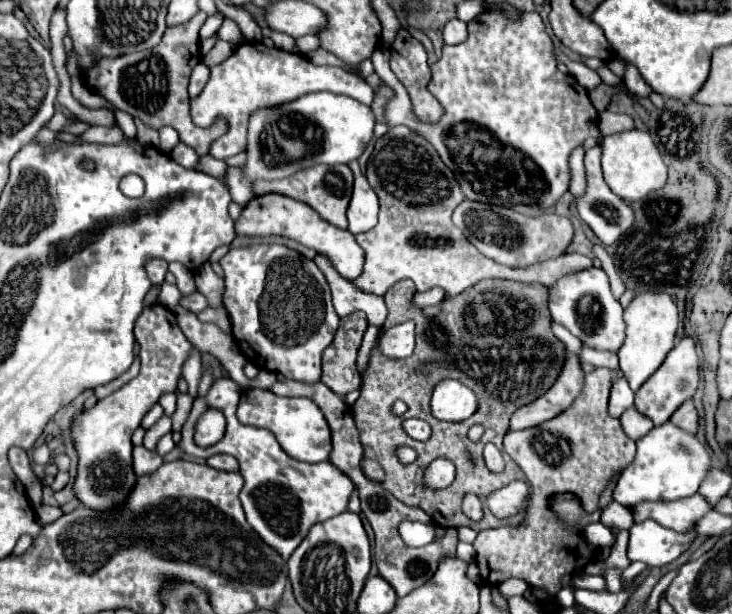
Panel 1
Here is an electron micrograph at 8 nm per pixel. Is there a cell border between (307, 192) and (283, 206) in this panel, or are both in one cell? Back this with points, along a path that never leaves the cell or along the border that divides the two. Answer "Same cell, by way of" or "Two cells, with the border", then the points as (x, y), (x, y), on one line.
Two cells, with the border (256, 196), (278, 193), (289, 196), (294, 200), (301, 200), (308, 204), (308, 206), (311, 206), (316, 212), (319, 212), (324, 220), (332, 224)

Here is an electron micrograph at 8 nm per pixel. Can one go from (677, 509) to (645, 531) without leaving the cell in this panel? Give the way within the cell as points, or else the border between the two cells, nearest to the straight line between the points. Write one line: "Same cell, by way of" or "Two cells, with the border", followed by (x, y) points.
Two cells, with the border (635, 523), (649, 519), (655, 520), (655, 523), (661, 524), (664, 528), (669, 528), (679, 533), (686, 533), (695, 528)

